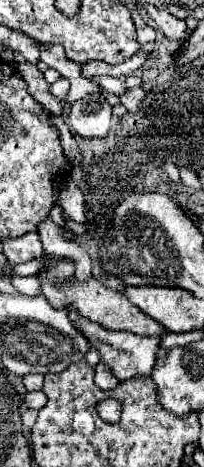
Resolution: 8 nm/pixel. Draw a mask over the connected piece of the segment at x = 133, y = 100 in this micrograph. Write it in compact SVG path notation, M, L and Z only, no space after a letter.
M141 87L128 88L127 92L120 96L120 102L131 113L139 111L139 104L145 99L146 92Z

